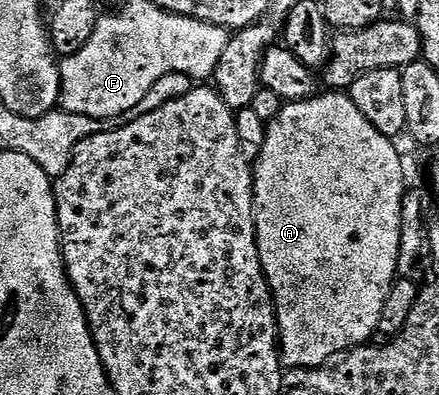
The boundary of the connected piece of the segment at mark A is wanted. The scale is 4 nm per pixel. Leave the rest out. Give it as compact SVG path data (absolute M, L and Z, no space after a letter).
M320 92L317 93L314 98L298 100L297 102L285 102L284 106L278 112L278 116L274 116L274 120L268 123L266 144L262 144L262 152L256 157L252 171L252 191L256 197L256 243L258 244L258 256L260 257L260 263L264 269L268 286L272 290L272 301L276 303L276 328L278 331L282 362L285 367L295 368L301 366L302 368L310 368L311 366L320 366L326 360L333 358L338 352L353 350L355 346L365 345L365 343L371 339L372 333L378 328L378 320L382 316L382 308L386 304L386 296L392 291L392 284L397 281L398 278L396 265L398 264L402 203L404 203L406 185L404 186L404 162L400 159L399 152L396 151L396 145L397 143L393 141L393 139L382 136L382 132L378 132L378 128L374 128L374 124L370 124L370 120L366 120L366 116L362 116L362 112L358 112L354 100L348 97L347 93L344 92Z

